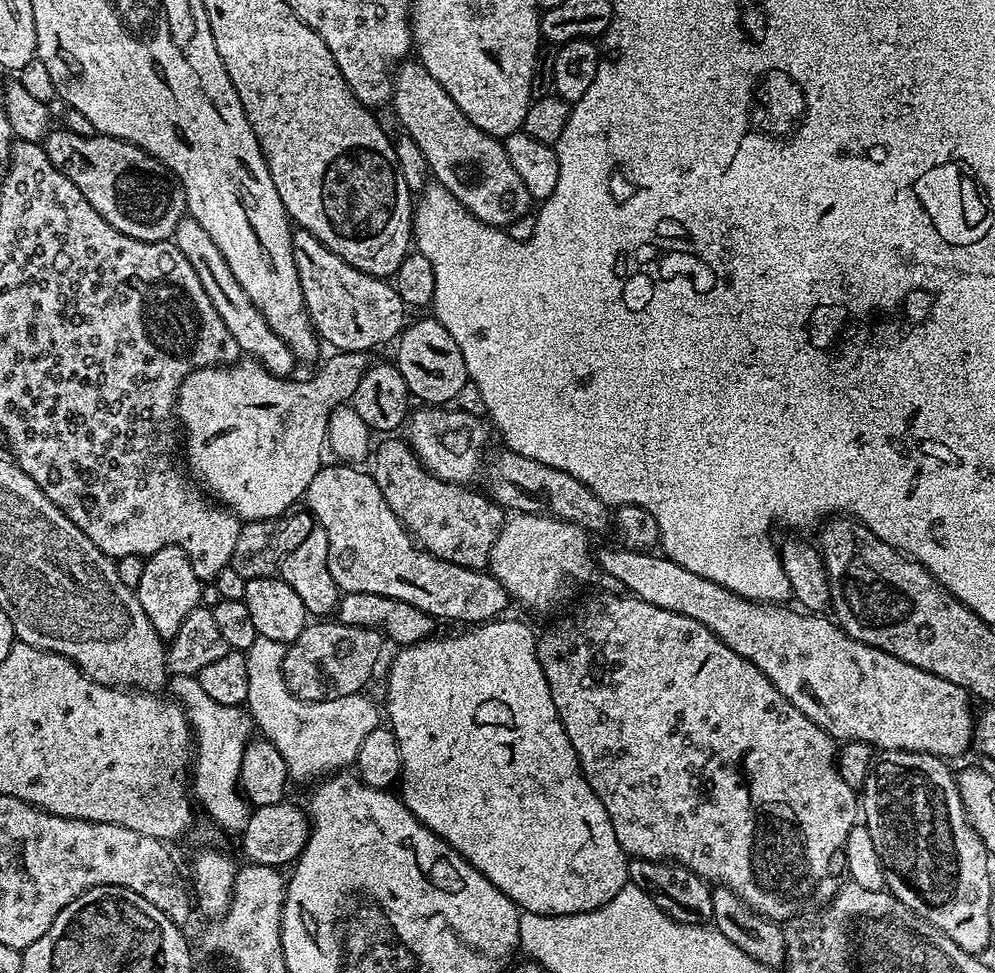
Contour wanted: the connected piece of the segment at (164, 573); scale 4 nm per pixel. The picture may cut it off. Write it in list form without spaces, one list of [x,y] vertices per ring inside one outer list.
[[[166,546],[145,559],[142,582],[138,582],[134,591],[138,602],[142,602],[142,610],[146,610],[146,618],[150,618],[150,626],[154,626],[161,640],[168,642],[174,634],[178,634],[182,622],[186,622],[186,614],[201,607],[200,588],[202,581],[198,578],[198,574],[194,574],[194,566],[190,566],[190,558],[186,558],[186,554],[178,546]]]

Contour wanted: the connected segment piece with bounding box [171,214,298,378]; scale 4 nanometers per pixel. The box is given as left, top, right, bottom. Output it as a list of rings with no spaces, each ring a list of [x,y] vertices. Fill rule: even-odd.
[[[186,214],[182,222],[178,222],[171,241],[178,246],[178,250],[182,250],[182,254],[186,254],[186,262],[194,266],[194,274],[198,274],[198,282],[202,282],[202,290],[206,290],[214,310],[218,310],[222,322],[226,322],[226,330],[234,334],[234,342],[238,342],[241,353],[245,357],[258,361],[270,374],[291,377],[292,367],[297,367],[298,364],[296,357],[288,349],[286,342],[282,342],[282,338],[278,338],[274,330],[270,330],[266,318],[262,318],[254,302],[250,302],[246,290],[238,286],[238,278],[234,278],[230,266],[226,266],[226,258],[222,258],[222,250],[218,250],[214,238],[210,238],[210,234],[206,234],[206,230],[198,226],[193,216]]]

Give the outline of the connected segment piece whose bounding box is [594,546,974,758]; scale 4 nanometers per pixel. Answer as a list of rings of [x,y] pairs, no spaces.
[[[615,547],[595,553],[595,563],[601,573],[618,578],[627,593],[637,596],[642,602],[650,602],[650,606],[662,606],[662,610],[702,622],[702,626],[730,646],[734,654],[758,666],[758,670],[770,678],[772,685],[795,708],[802,710],[806,718],[813,720],[837,741],[866,743],[876,750],[884,748],[880,750],[885,753],[929,752],[941,758],[960,756],[972,748],[974,700],[965,688],[946,682],[946,678],[938,678],[938,674],[918,670],[918,666],[910,666],[910,662],[902,662],[902,658],[894,658],[894,654],[886,654],[886,650],[878,650],[874,646],[866,646],[866,642],[858,642],[858,638],[850,638],[850,634],[843,632],[839,624],[827,615],[809,614],[795,607],[784,608],[788,606],[776,602],[748,600],[734,594],[723,583],[686,570],[684,565],[667,555],[652,556],[656,554],[651,551],[637,552],[635,548]]]

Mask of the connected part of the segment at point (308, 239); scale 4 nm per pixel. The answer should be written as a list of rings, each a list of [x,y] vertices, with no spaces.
[[[296,228],[293,231],[292,253],[308,317],[317,337],[323,343],[325,340],[329,349],[371,353],[379,344],[391,345],[404,331],[406,306],[402,298],[398,298],[395,283],[354,270],[350,262],[326,250],[310,230]]]

